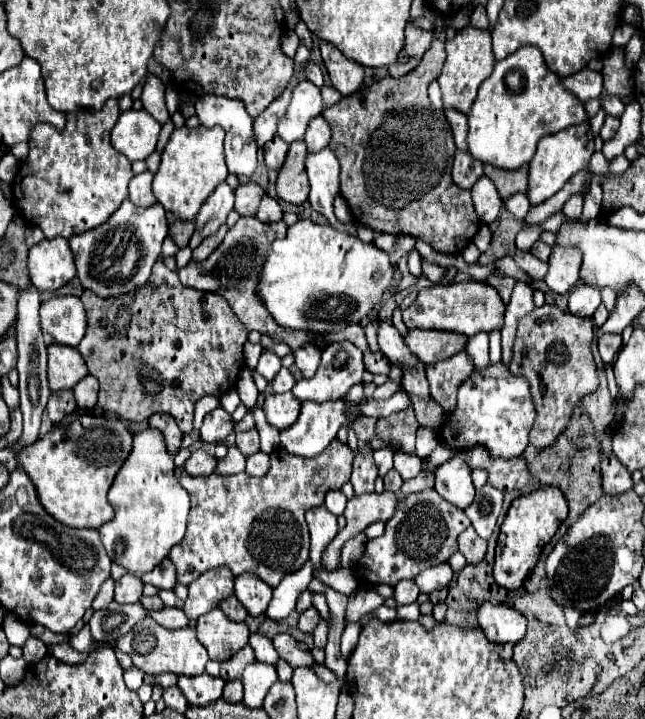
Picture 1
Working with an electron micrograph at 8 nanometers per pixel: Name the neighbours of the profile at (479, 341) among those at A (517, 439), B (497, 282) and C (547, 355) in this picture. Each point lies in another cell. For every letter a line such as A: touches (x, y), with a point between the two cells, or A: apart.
A: touches (482, 367)
B: apart
C: apart

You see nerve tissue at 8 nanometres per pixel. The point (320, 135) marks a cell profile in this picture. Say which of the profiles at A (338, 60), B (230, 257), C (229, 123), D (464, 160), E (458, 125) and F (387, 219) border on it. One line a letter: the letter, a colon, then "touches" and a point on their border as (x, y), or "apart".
A: apart
B: apart
C: apart
D: apart
E: apart
F: touches (329, 128)

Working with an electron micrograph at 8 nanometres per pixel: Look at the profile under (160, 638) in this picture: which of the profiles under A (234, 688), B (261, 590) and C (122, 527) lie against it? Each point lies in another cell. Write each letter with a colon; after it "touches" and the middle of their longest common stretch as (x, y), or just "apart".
A: apart
B: apart
C: apart

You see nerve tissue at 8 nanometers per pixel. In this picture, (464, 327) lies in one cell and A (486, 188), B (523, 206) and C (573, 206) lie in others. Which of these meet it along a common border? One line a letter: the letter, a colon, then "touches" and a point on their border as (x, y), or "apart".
A: apart
B: apart
C: apart

